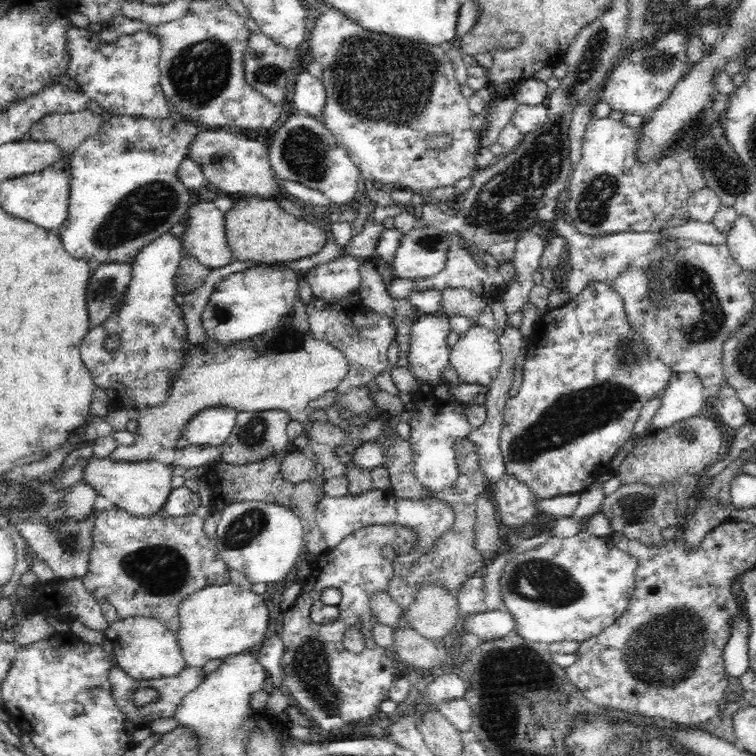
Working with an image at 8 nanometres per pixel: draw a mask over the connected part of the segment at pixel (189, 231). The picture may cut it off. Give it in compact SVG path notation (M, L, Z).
M212 201L192 206L189 218L186 220L186 231L182 234L184 252L198 259L200 264L214 269L222 268L233 262L233 250L227 241L227 233L224 231L225 212L220 212Z

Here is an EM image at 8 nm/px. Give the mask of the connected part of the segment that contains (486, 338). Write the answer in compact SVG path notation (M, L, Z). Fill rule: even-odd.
M476 322L459 334L458 342L449 352L449 365L466 384L487 386L500 372L502 352L498 331Z

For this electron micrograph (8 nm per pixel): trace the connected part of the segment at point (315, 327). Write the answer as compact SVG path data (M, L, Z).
M359 291L349 292L340 301L331 303L313 297L307 304L306 313L308 313L309 330L312 331L313 338L325 340L328 344L335 346L345 356L345 360L348 360L349 366L340 384L334 390L329 390L319 397L314 397L314 400L310 400L307 410L333 405L340 395L351 388L375 382L376 376L391 366L388 363L387 354L396 334L394 320L390 316L382 316L365 306Z

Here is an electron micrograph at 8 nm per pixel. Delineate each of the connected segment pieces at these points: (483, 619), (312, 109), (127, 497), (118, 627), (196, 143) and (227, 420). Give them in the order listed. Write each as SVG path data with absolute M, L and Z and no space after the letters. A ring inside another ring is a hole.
M486 611L462 618L461 632L475 634L481 642L499 639L516 630L515 620L509 612Z
M308 71L300 72L294 84L293 102L297 111L304 111L322 122L322 110L326 104L323 79L313 77Z
M90 457L86 466L82 481L92 484L98 491L98 496L103 495L124 510L134 516L155 516L164 511L168 496L172 492L171 478L176 474L173 465L162 464L158 461L142 463L116 463L112 459L96 459Z
M143 616L124 617L107 627L105 634L114 646L118 666L140 683L176 676L186 668L176 633L168 630L159 620Z
M206 128L204 132L200 132L199 136L196 136L195 140L192 140L188 157L200 165L209 187L216 187L222 195L238 197L238 200L263 198L263 200L276 201L279 184L277 180L274 180L270 170L268 148L262 142L222 129Z
M204 408L187 423L183 438L190 446L220 446L230 436L236 417L232 408Z

